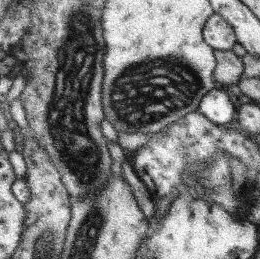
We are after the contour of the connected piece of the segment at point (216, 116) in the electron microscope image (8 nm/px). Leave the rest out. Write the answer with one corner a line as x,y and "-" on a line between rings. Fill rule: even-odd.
222,86
213,88
209,94
205,95
201,100
198,111
213,123
222,126
235,125
237,117
235,105
233,105
233,101
229,99
229,95
225,93

